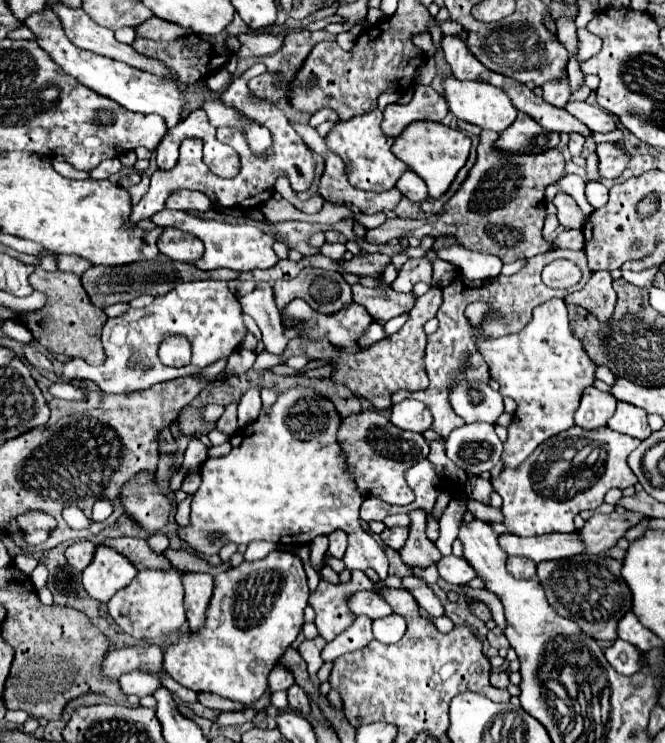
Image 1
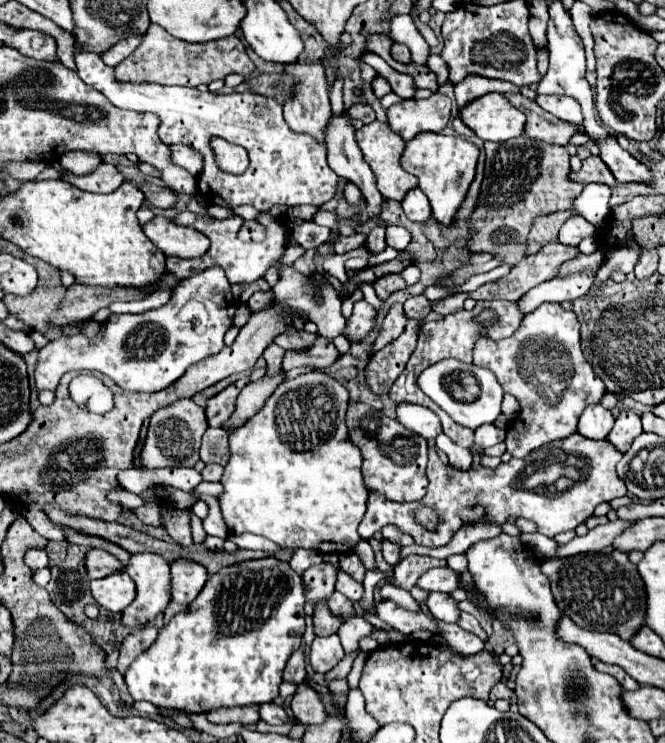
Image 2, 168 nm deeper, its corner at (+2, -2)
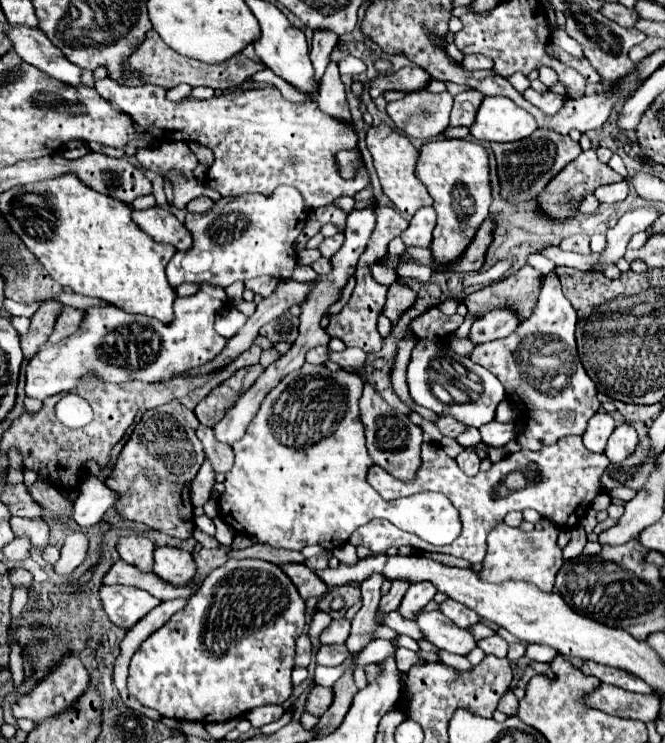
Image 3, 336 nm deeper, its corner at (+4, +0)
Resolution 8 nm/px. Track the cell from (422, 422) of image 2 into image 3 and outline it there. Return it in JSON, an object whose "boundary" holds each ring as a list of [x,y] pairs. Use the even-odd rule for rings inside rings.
{"boundary":[[[438,416],[438,418],[434,420],[434,424],[436,424],[436,428],[442,432],[442,436],[454,438],[454,436],[458,436],[460,432],[464,432],[464,424],[458,422],[458,420],[452,418],[452,416]]]}

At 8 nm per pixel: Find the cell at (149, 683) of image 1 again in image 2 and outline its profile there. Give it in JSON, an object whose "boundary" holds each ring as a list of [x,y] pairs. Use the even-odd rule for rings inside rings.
{"boundary":[[[264,558],[222,568],[208,578],[192,604],[174,614],[174,618],[158,632],[156,642],[130,664],[124,678],[132,698],[152,702],[158,708],[174,708],[192,714],[272,702],[280,694],[284,666],[302,642],[306,628],[304,602],[302,578],[288,562]]]}

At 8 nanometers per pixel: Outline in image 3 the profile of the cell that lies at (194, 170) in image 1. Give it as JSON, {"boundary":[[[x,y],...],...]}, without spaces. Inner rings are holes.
{"boundary":[[[112,78],[94,80],[96,92],[108,102],[116,104],[124,112],[128,112],[142,128],[146,128],[158,140],[184,140],[206,146],[214,154],[214,164],[206,172],[206,186],[220,192],[226,198],[234,198],[240,194],[264,194],[272,196],[272,192],[280,184],[294,186],[308,208],[320,208],[332,204],[340,196],[354,196],[358,190],[370,184],[368,170],[362,168],[356,178],[344,180],[338,174],[336,152],[346,148],[356,148],[356,130],[352,124],[342,124],[332,116],[318,110],[316,102],[308,104],[290,104],[282,98],[276,88],[262,90],[238,90],[220,96],[212,96],[208,100],[168,100],[166,90],[154,84],[142,84],[134,88],[120,88]]]}

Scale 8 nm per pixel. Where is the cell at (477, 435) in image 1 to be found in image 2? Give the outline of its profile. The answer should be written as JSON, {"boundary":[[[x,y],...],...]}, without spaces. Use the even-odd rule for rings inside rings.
{"boundary":[[[484,424],[484,426],[476,428],[474,442],[480,444],[482,448],[488,448],[488,446],[494,446],[494,444],[504,442],[504,438],[506,438],[506,430],[496,428],[494,424]]]}

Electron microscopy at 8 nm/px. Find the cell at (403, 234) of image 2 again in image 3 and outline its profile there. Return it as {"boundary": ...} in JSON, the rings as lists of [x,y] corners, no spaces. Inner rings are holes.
{"boundary":[[[432,206],[420,208],[420,212],[414,214],[410,220],[410,226],[400,234],[406,246],[420,246],[426,248],[432,242],[432,230],[436,224],[436,212]]]}

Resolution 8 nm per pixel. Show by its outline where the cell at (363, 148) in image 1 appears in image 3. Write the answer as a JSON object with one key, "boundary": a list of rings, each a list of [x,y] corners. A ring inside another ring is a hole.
{"boundary":[[[380,124],[380,126],[368,128],[366,144],[368,144],[368,150],[370,150],[372,158],[374,158],[374,168],[378,172],[382,190],[392,200],[392,204],[398,208],[400,214],[412,216],[420,206],[430,206],[432,204],[430,194],[426,192],[424,184],[414,174],[414,164],[416,164],[418,150],[412,146],[408,136],[392,130],[386,124]]]}

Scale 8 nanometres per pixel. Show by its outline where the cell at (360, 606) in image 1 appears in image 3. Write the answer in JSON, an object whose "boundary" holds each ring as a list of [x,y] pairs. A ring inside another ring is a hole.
{"boundary":[[[438,610],[418,612],[414,622],[418,624],[424,638],[432,642],[436,648],[448,650],[452,654],[462,654],[462,656],[468,654],[472,648],[476,648],[476,640],[472,638],[472,634],[452,624],[452,620],[444,618],[444,614],[440,614]]]}

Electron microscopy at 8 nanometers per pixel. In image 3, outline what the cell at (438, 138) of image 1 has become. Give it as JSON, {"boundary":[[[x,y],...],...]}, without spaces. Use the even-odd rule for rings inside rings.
{"boundary":[[[428,140],[418,152],[416,176],[432,196],[432,208],[438,214],[434,240],[430,244],[434,260],[438,264],[454,262],[466,250],[478,226],[486,220],[488,206],[492,202],[486,148],[470,140]]]}

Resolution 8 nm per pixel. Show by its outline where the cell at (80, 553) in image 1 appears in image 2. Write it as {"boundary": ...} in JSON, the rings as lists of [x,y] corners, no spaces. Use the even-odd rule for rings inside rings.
{"boundary":[[[90,550],[90,554],[86,556],[86,568],[88,568],[90,580],[106,578],[110,574],[124,570],[122,562],[118,558],[114,558],[112,554],[108,554],[106,550]]]}

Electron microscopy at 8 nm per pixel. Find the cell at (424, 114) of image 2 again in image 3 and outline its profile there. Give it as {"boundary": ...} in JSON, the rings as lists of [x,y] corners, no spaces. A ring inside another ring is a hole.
{"boundary":[[[426,90],[412,92],[404,100],[390,102],[386,112],[410,138],[432,140],[448,128],[448,116],[452,110],[452,96],[448,92],[430,94]]]}

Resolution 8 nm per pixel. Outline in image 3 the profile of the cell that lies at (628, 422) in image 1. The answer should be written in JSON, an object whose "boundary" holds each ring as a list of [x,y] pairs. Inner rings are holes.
{"boundary":[[[624,422],[624,424],[616,426],[612,436],[608,438],[604,454],[610,458],[612,464],[620,464],[636,448],[636,444],[638,444],[636,428],[632,424]]]}

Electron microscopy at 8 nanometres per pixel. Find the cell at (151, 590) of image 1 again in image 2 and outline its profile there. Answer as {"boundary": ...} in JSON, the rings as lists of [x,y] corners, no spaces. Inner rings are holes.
{"boundary":[[[138,552],[130,556],[126,572],[136,582],[136,600],[122,612],[124,626],[146,626],[158,612],[164,612],[170,602],[170,566],[152,552]]]}

